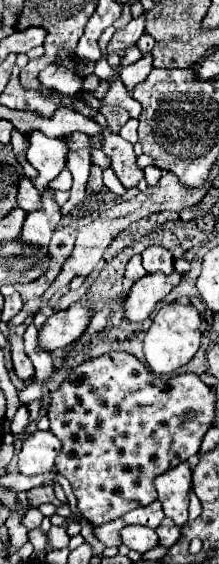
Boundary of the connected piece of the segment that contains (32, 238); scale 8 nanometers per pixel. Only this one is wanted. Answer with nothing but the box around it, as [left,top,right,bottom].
[21,190,61,248]

